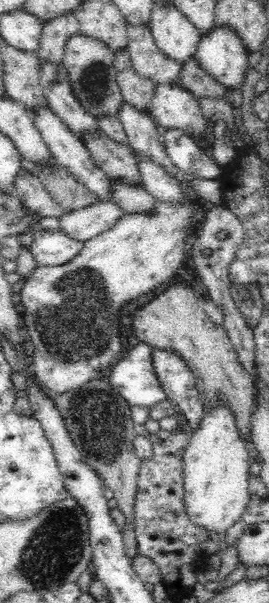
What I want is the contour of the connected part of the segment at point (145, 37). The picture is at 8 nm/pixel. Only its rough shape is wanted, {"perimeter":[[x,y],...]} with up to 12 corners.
{"perimeter":[[127,23],[137,75],[171,85],[181,65],[157,47],[149,25]]}

